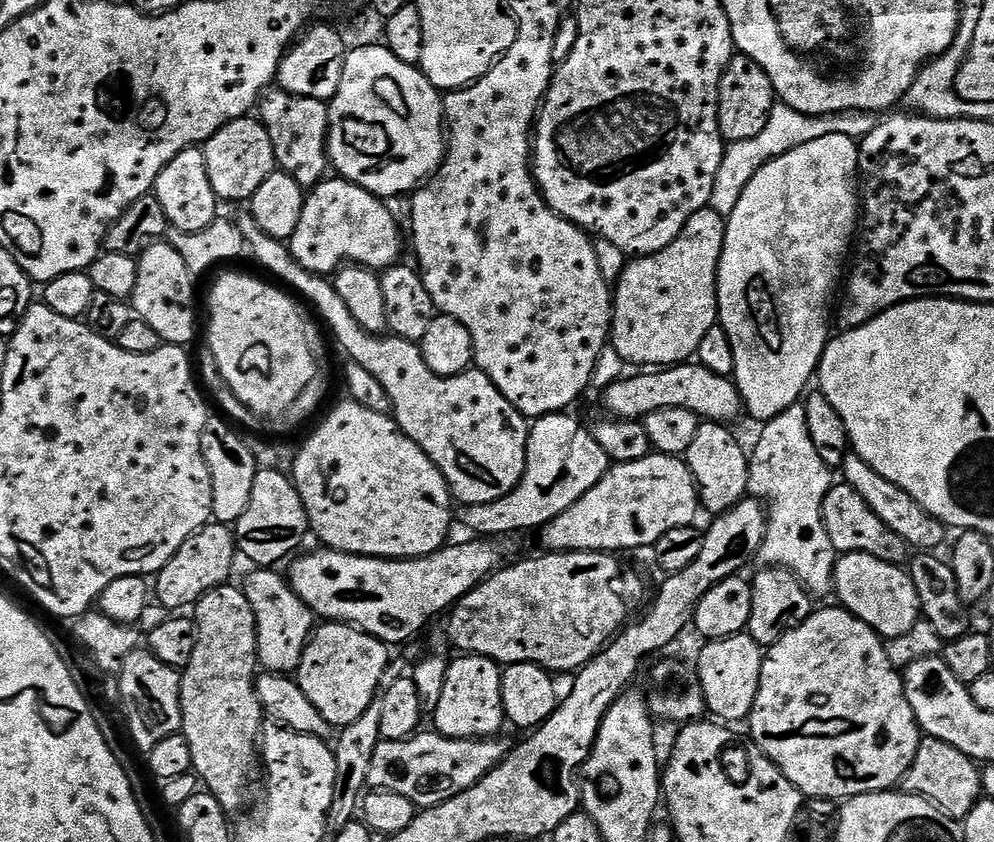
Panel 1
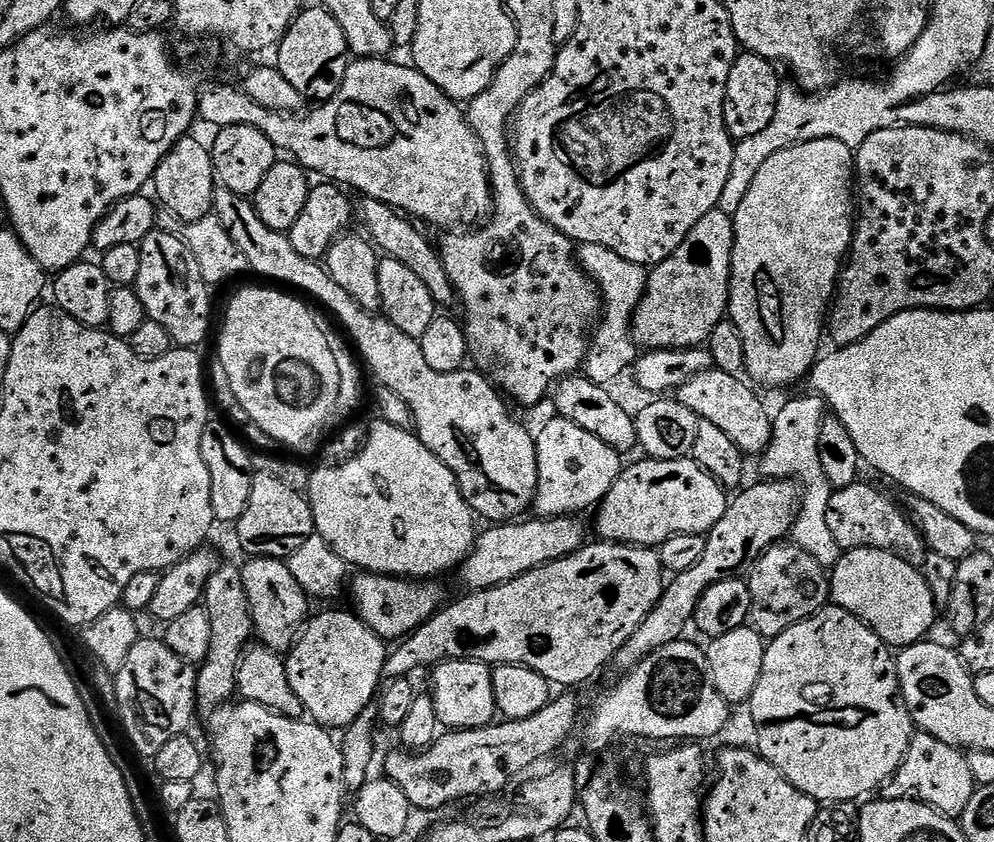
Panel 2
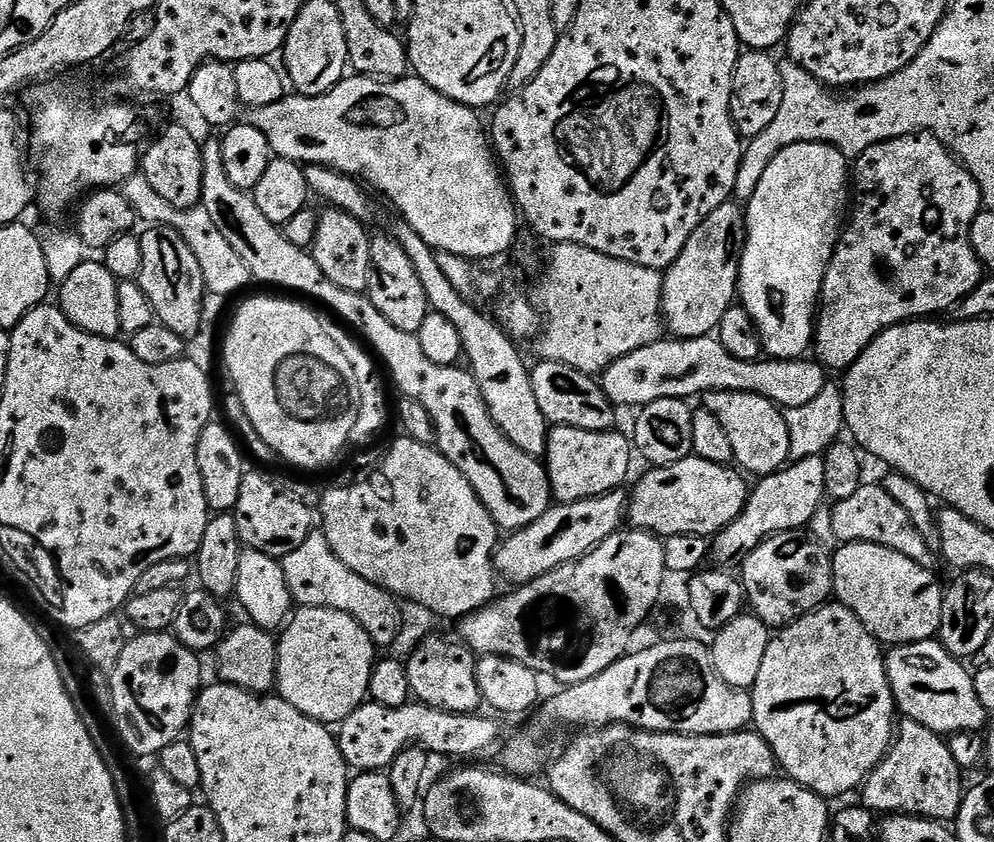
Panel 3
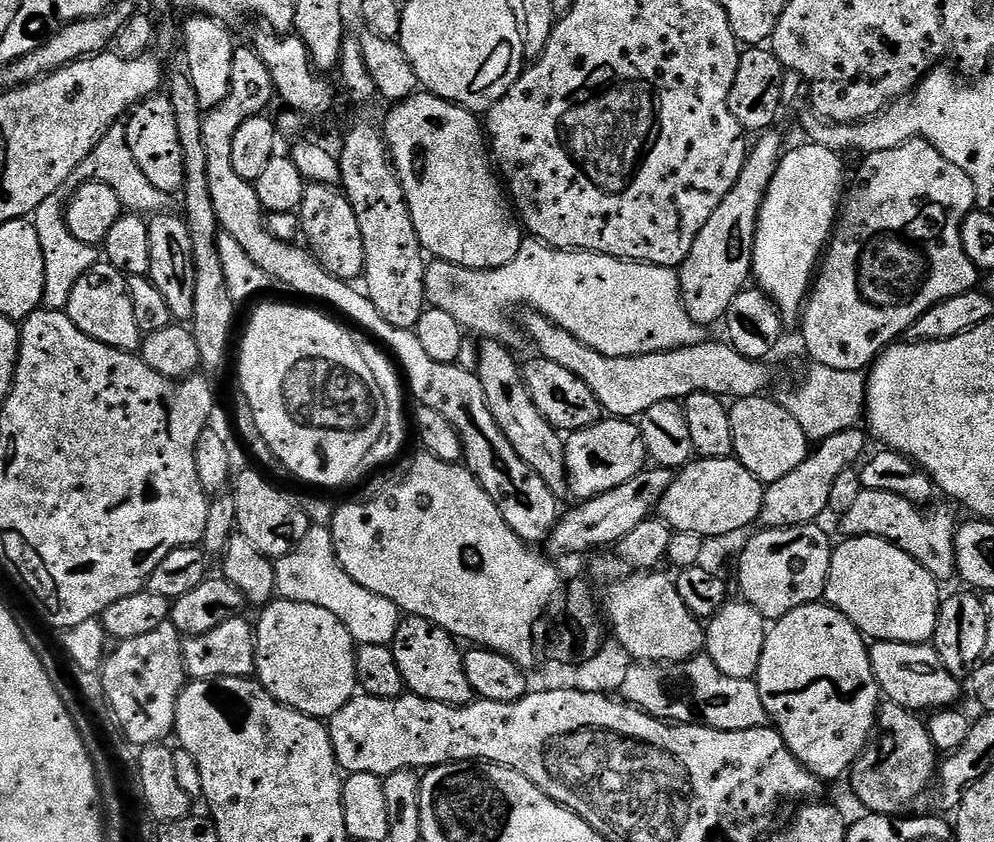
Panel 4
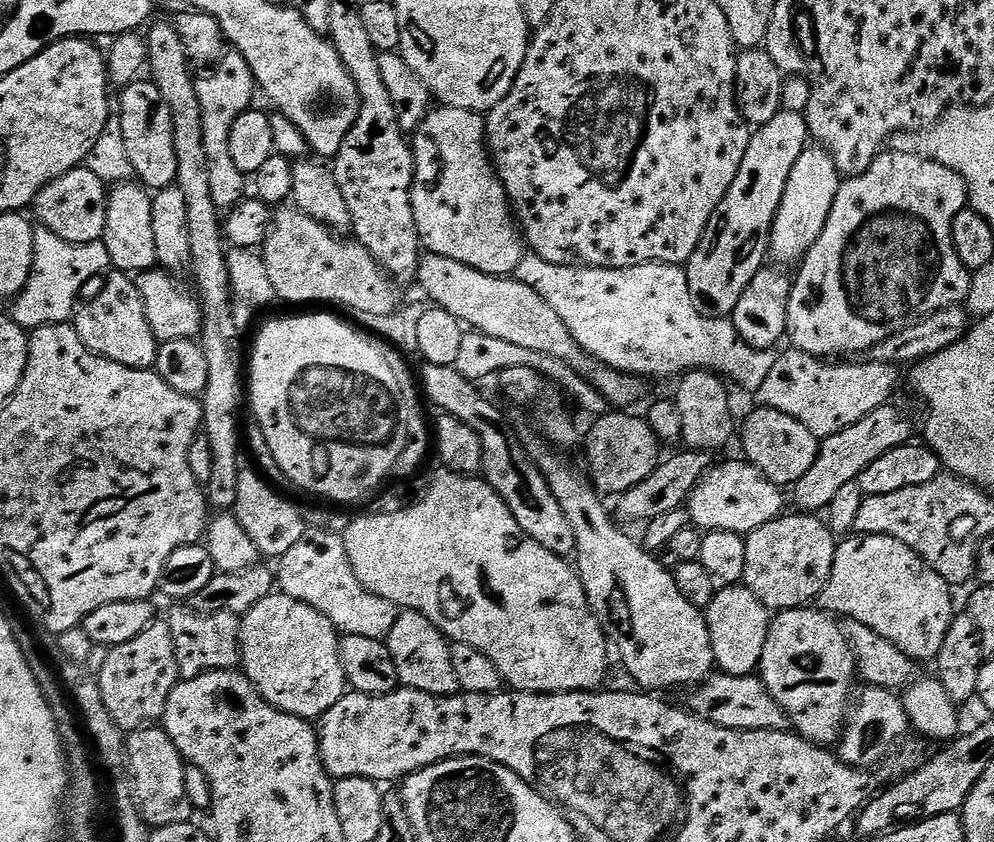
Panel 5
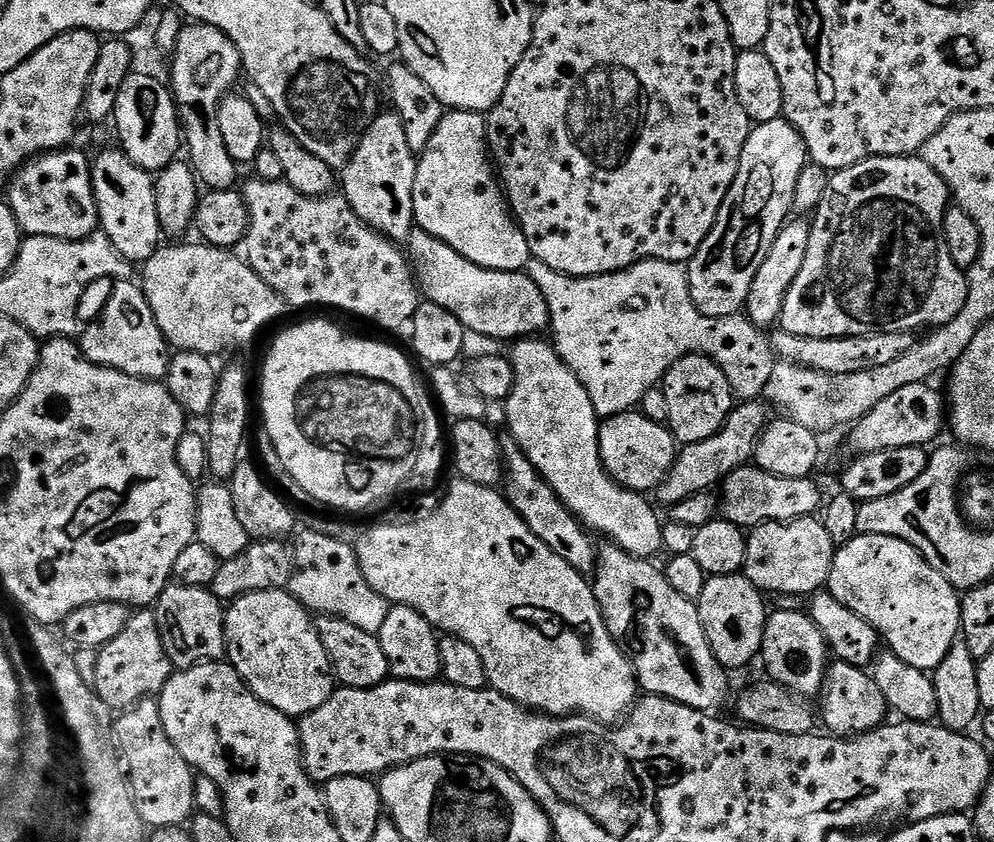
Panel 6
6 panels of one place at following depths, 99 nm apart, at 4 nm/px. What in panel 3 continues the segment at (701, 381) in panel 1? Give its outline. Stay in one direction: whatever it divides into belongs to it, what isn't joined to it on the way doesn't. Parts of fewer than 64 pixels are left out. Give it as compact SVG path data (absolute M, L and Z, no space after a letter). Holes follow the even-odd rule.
M718 390L704 393L702 407L722 422L726 435L730 437L730 447L734 449L734 461L749 477L769 476L792 460L790 426L786 426L780 405L770 402L770 398L742 390Z

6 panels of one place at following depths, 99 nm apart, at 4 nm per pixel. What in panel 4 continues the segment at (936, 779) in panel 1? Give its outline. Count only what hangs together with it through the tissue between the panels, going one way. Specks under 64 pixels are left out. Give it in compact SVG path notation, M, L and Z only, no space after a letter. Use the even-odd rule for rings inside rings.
M891 702L881 703L876 713L874 735L863 754L852 763L850 781L852 792L865 813L874 816L898 816L909 811L908 808L924 791L933 787L938 776L938 753L930 738L927 723L917 713Z

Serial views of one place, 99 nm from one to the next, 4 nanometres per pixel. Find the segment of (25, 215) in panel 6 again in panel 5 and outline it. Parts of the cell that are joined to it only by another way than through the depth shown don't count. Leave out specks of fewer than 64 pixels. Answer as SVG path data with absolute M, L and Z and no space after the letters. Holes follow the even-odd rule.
M85 166L75 168L62 174L62 178L54 178L54 182L50 182L36 195L35 219L39 227L50 230L50 234L58 234L58 238L66 242L95 244L103 241L104 238L108 194L106 183L97 174L92 173Z

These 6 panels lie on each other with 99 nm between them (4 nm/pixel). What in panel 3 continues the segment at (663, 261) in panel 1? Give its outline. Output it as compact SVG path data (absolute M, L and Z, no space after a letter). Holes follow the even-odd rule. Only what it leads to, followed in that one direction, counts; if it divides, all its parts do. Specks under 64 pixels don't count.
M739 203L718 206L690 234L690 242L663 273L664 306L662 320L673 337L689 340L713 335L719 329L726 310L734 307L740 287L740 255L748 241L746 212Z

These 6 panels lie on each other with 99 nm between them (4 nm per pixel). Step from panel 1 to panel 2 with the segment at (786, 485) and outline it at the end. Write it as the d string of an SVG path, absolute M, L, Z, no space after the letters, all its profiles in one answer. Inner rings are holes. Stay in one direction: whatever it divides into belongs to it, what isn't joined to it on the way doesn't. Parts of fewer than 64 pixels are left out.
M807 394L788 400L773 417L771 446L759 457L761 477L769 480L791 480L800 485L802 499L800 511L790 533L791 543L796 544L806 554L813 556L825 570L831 569L840 561L842 550L826 526L826 506L830 506L833 488L822 474L822 462L818 462L818 430L827 413L827 405L820 396Z

